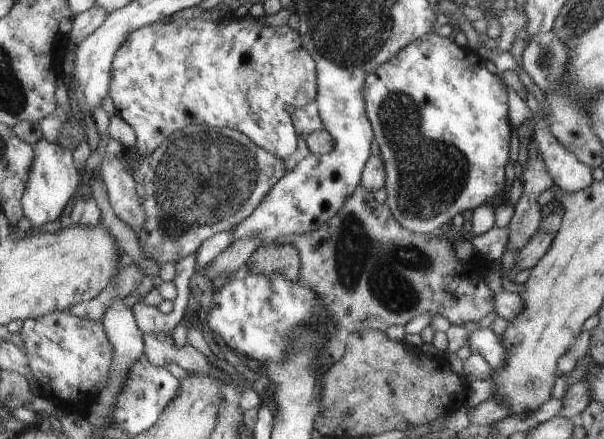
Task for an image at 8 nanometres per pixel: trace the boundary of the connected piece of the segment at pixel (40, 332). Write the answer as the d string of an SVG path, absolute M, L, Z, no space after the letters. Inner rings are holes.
M69 310L56 311L43 317L28 319L22 327L21 337L31 369L37 375L41 395L51 400L58 410L90 414L92 405L99 401L101 393L105 391L111 379L111 369L115 361L115 347L111 343L110 335L106 333L105 322L81 319Z

